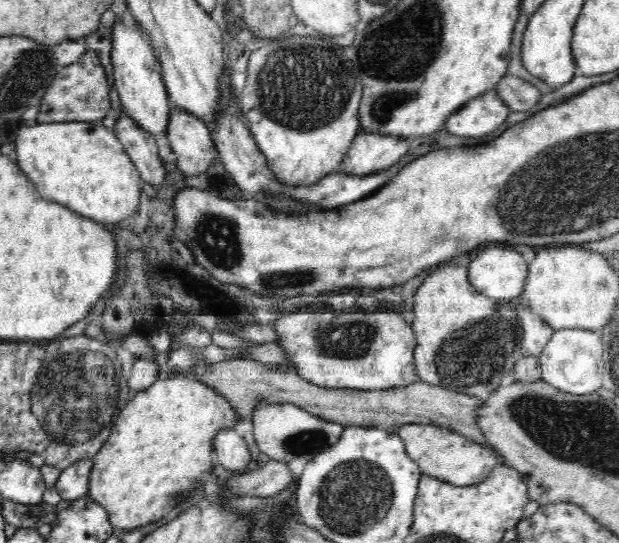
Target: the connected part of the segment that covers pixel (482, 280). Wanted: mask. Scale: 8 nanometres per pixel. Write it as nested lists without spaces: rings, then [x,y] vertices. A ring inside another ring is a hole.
[[[497,245],[476,253],[468,265],[473,289],[491,299],[506,301],[521,296],[528,274],[528,263],[517,251]]]

